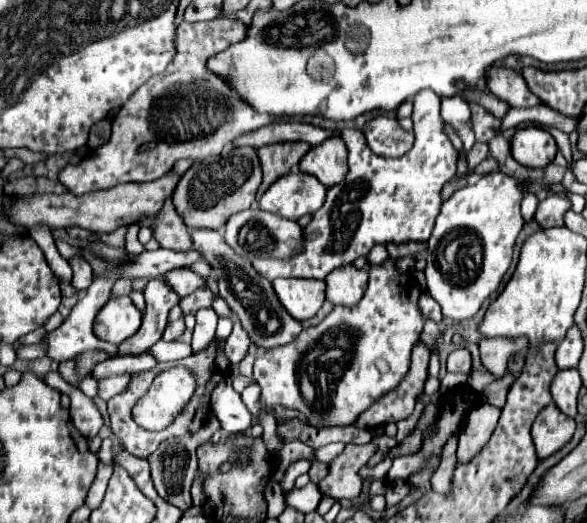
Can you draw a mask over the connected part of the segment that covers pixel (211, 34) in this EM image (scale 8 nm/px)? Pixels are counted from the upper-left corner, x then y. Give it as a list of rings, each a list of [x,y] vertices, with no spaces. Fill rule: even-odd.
[[[236,16],[218,17],[205,23],[183,21],[177,27],[177,55],[167,71],[153,75],[151,81],[139,87],[137,93],[119,109],[113,119],[113,133],[107,143],[91,151],[77,165],[65,165],[59,181],[73,195],[83,195],[97,189],[109,189],[119,183],[153,181],[165,175],[177,159],[193,157],[197,161],[219,155],[237,135],[255,131],[263,125],[277,123],[285,115],[261,115],[239,93],[229,87],[221,75],[207,69],[207,61],[227,47],[243,41],[247,35],[245,23]],[[145,143],[155,143],[153,149],[141,151]]]

